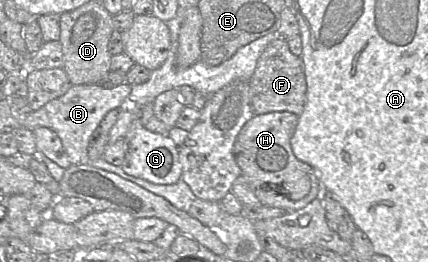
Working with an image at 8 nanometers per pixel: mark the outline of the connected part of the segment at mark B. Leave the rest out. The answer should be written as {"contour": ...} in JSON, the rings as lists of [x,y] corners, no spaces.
{"contour":[[[127,82],[113,88],[106,88],[99,84],[71,84],[66,93],[20,118],[19,127],[30,130],[37,127],[51,129],[60,138],[71,164],[87,163],[89,160],[88,144],[91,135],[109,111],[122,109],[127,105],[131,86]]]}

